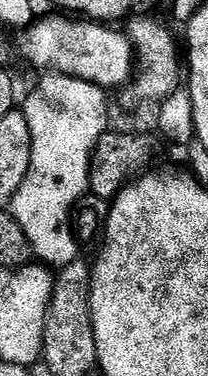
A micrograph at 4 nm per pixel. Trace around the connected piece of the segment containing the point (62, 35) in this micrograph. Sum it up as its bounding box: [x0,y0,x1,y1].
[18,17,137,89]

